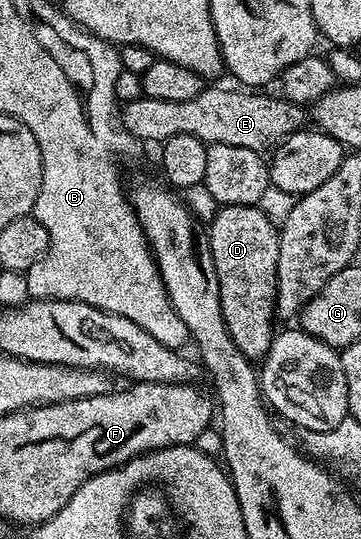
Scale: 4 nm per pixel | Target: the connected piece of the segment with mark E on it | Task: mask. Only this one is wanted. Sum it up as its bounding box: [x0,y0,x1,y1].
[122,87,305,154]

